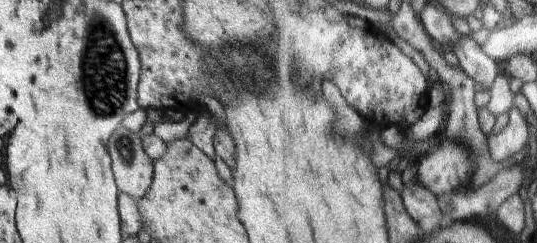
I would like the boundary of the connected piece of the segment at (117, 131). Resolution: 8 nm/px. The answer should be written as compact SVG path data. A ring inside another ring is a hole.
M123 125L113 129L109 153L113 159L112 173L118 192L124 192L137 201L143 198L149 191L154 177L154 161L146 155L140 133L133 133Z

